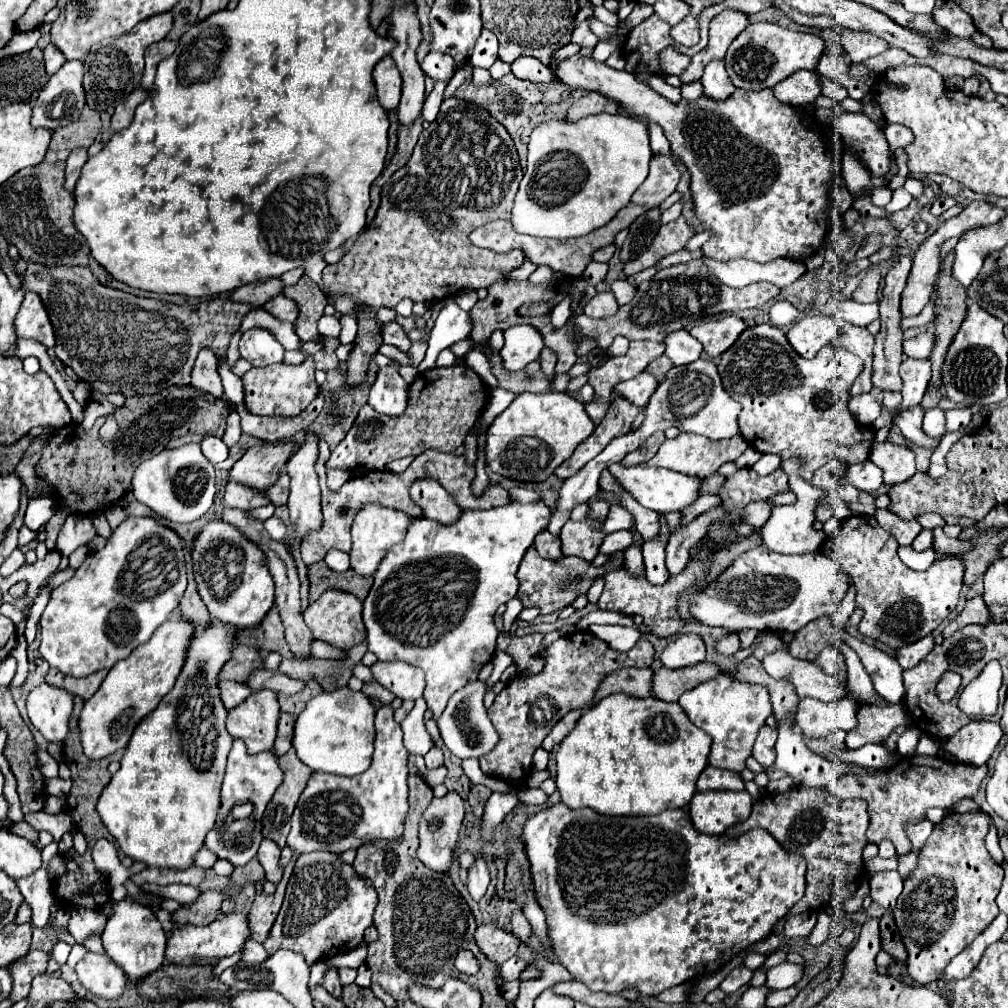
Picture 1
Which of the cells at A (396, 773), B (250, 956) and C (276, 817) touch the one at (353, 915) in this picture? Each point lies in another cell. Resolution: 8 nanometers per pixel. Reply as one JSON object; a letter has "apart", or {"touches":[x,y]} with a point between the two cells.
{"A":{"touches":[320,850]},"B":{"touches":[266,949]},"C":"apart"}

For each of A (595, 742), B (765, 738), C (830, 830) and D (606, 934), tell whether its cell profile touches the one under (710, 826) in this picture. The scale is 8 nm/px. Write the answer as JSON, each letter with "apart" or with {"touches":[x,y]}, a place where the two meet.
{"A":{"touches":[690,800]},"B":"apart","C":{"touches":[744,820]},"D":{"touches":[697,828]}}

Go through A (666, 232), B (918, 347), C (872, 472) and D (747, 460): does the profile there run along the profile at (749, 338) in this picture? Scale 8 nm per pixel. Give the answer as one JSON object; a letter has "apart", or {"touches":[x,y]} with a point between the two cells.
{"A":"apart","B":"apart","C":{"touches":[860,463]},"D":{"touches":[755,449]}}

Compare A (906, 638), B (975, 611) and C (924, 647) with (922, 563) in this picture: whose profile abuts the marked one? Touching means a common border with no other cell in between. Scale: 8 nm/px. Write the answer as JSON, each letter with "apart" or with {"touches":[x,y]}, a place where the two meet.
{"A":{"touches":[910,567]},"B":"apart","C":"apart"}

